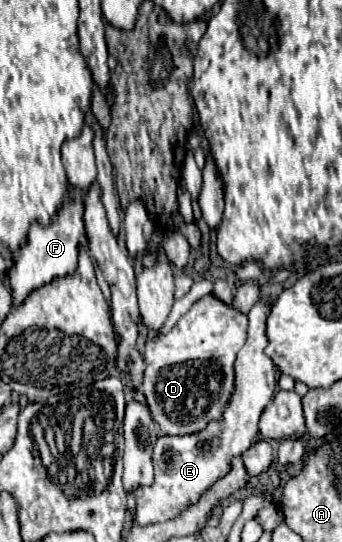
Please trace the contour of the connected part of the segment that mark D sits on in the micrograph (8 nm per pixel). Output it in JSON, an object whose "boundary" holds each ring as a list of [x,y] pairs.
{"boundary":[[[209,294],[209,296],[203,296],[199,302],[195,302],[191,306],[191,310],[187,314],[183,314],[167,334],[159,336],[157,340],[153,340],[153,336],[155,336],[155,332],[149,332],[147,344],[145,344],[147,356],[143,354],[143,358],[145,358],[147,366],[145,366],[145,374],[143,374],[141,392],[147,398],[149,412],[151,412],[153,420],[157,422],[159,430],[163,434],[171,434],[171,436],[193,434],[193,432],[203,430],[207,426],[207,422],[219,420],[223,414],[223,408],[227,406],[231,392],[233,392],[233,378],[235,378],[233,362],[247,338],[247,316],[233,310],[231,306],[223,304],[213,294]]]}

